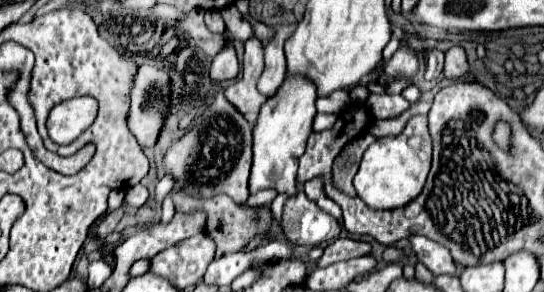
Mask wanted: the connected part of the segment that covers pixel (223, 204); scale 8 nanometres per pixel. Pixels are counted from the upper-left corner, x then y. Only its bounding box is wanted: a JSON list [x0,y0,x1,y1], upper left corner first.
[173,193,271,257]

